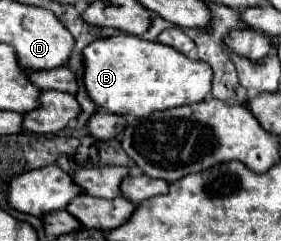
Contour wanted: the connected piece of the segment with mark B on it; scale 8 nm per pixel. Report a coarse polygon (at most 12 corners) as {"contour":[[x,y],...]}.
{"contour":[[131,34],[83,50],[99,108],[145,118],[203,102],[211,68]]}

